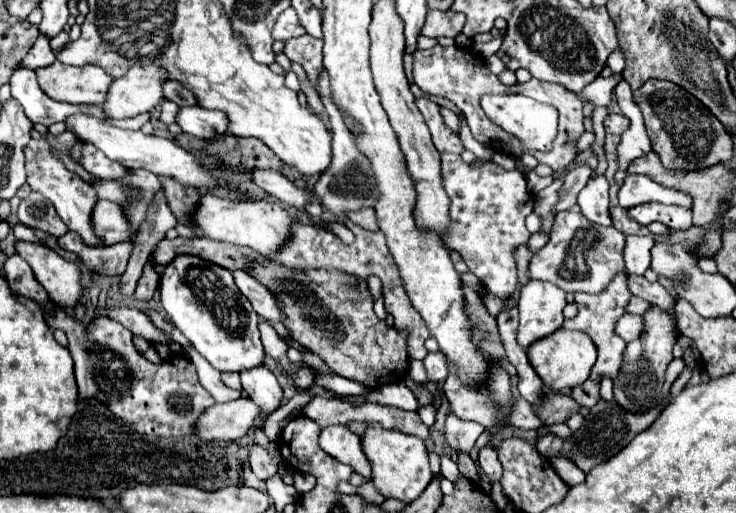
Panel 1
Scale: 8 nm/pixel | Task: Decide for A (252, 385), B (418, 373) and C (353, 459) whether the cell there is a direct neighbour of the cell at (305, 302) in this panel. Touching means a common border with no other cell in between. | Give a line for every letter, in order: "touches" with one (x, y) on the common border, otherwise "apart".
A: apart
B: touches (408, 367)
C: apart

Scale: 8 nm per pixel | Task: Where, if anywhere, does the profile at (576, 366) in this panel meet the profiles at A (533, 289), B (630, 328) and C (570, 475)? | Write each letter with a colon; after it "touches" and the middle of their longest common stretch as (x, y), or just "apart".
A: touches (542, 338)
B: apart
C: apart

